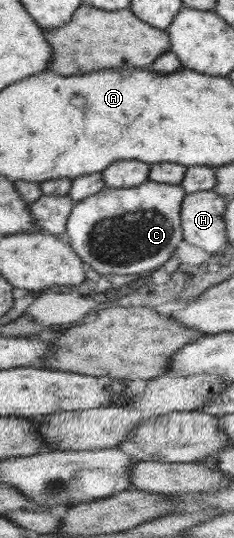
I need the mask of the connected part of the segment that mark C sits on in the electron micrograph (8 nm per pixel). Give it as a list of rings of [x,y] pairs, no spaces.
[[[147,180],[146,183],[133,188],[105,186],[97,194],[73,203],[66,224],[67,236],[75,254],[98,274],[130,276],[161,269],[171,258],[179,242],[183,241],[180,212],[185,195],[186,192],[180,185],[163,184],[153,180]]]

